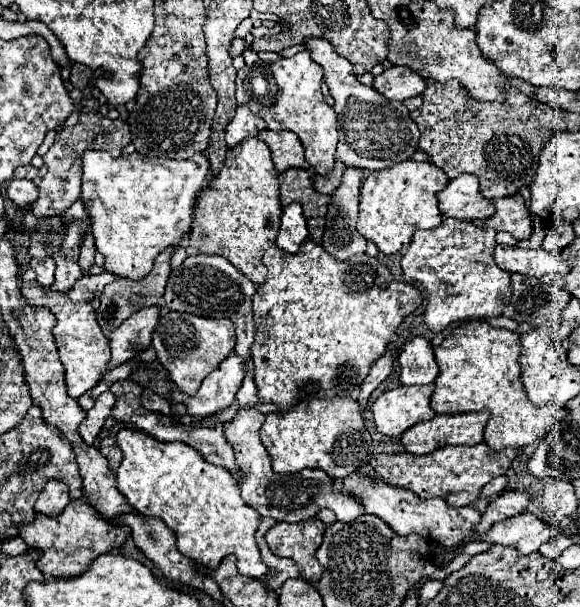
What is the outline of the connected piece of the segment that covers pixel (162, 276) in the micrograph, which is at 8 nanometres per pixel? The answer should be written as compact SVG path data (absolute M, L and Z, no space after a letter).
M170 248L166 250L166 254L160 254L158 256L158 262L154 264L154 270L142 278L142 280L126 280L126 278L118 278L116 282L108 284L102 292L102 298L100 298L100 308L98 308L98 314L96 314L96 322L98 326L102 328L104 334L110 334L112 330L116 330L126 318L130 318L134 312L142 310L142 308L148 308L148 306L156 306L164 294L164 286L166 286L166 280L170 276L170 258L172 258L172 252L176 248Z

